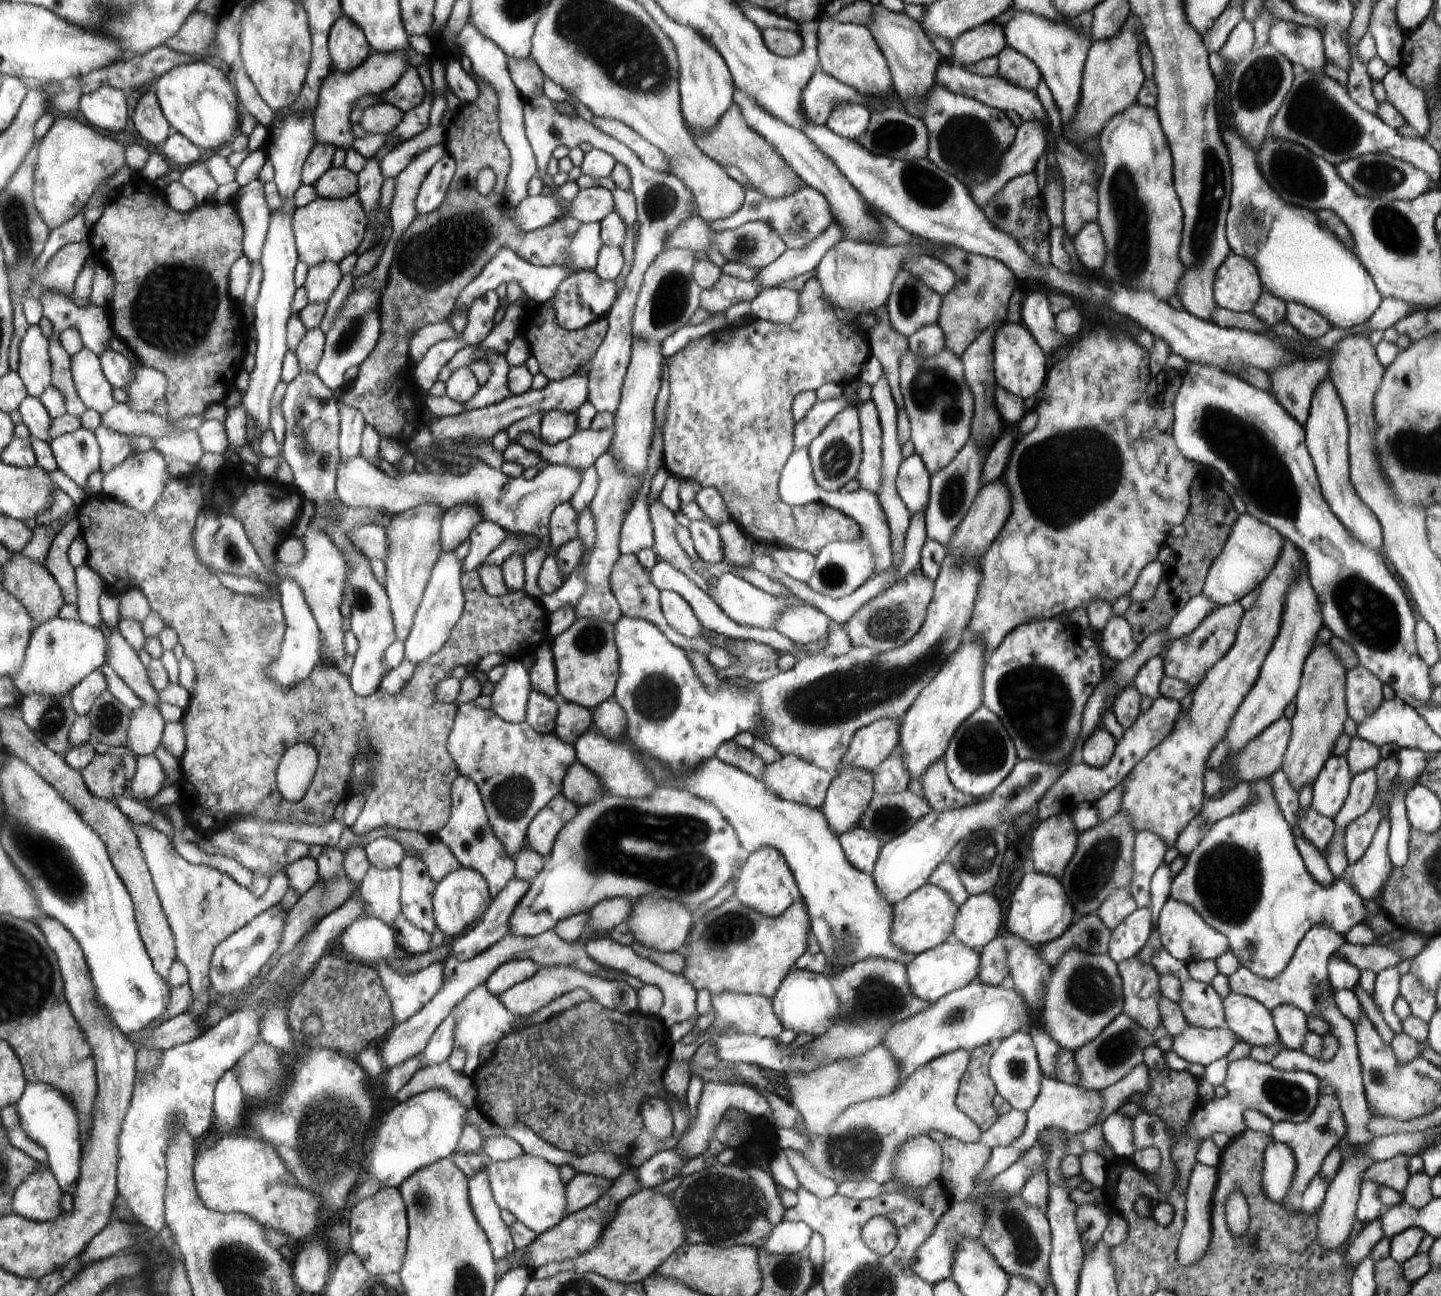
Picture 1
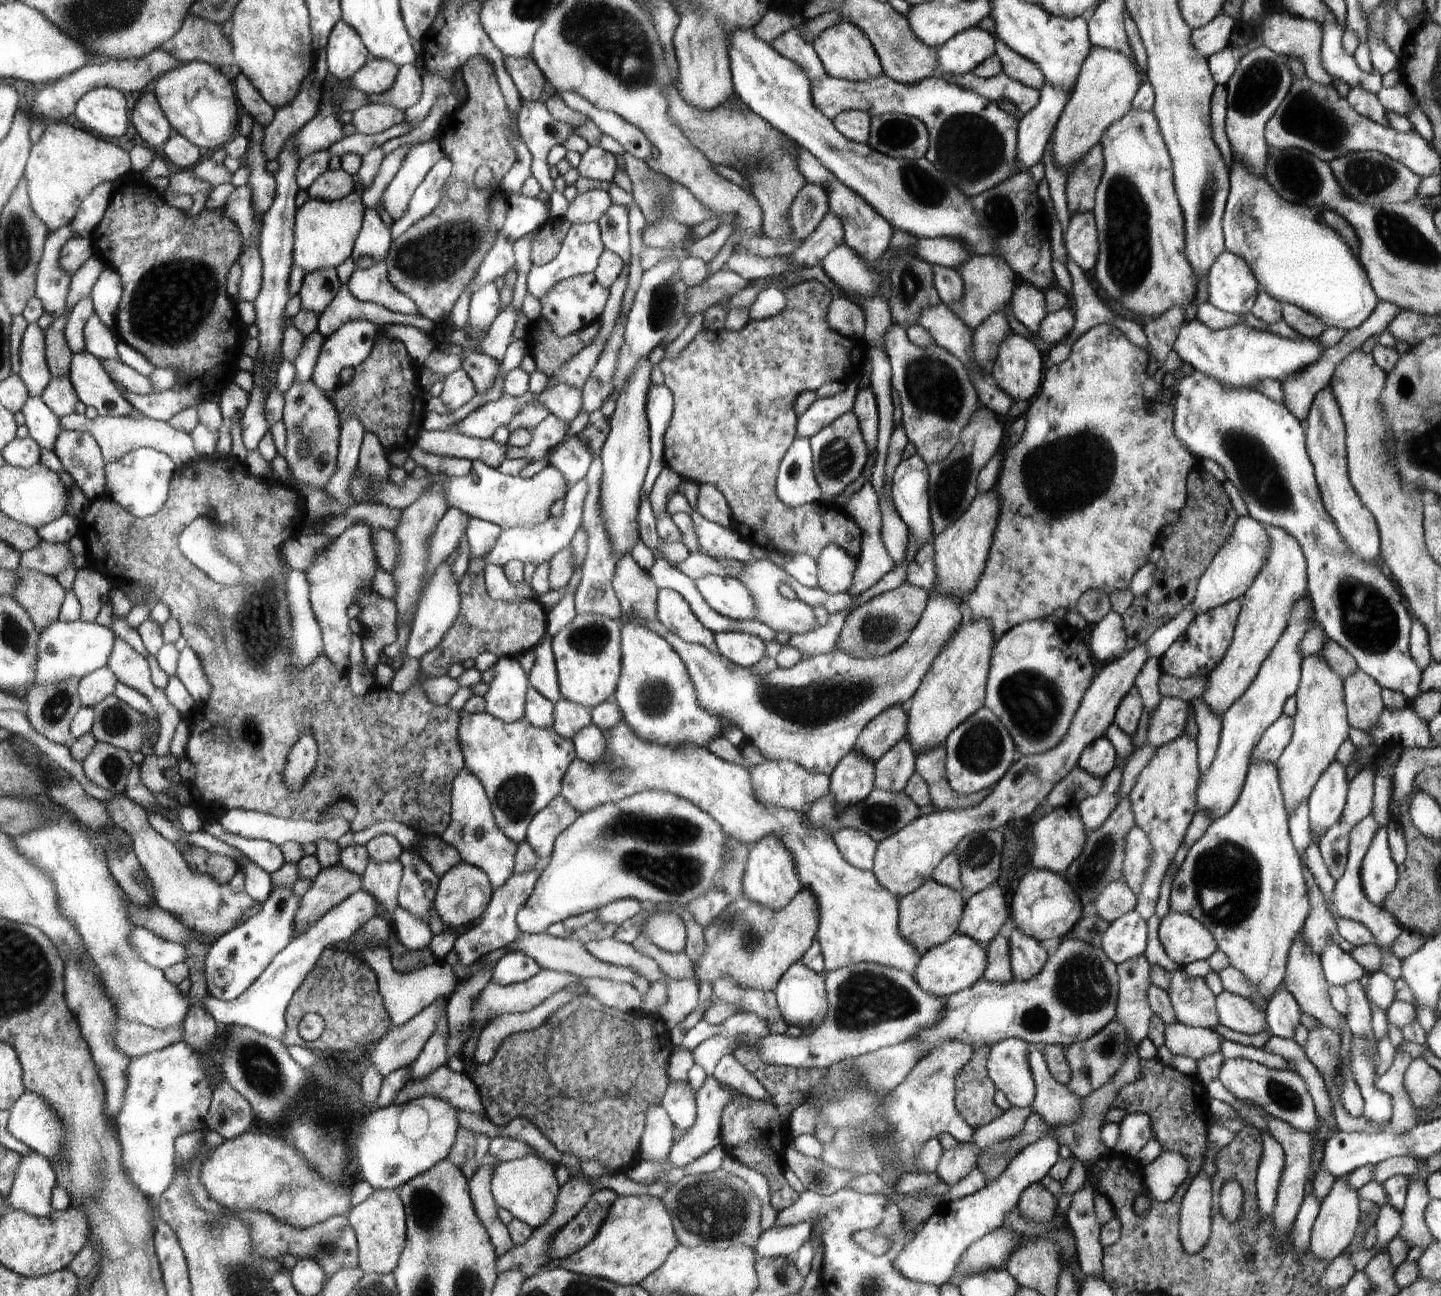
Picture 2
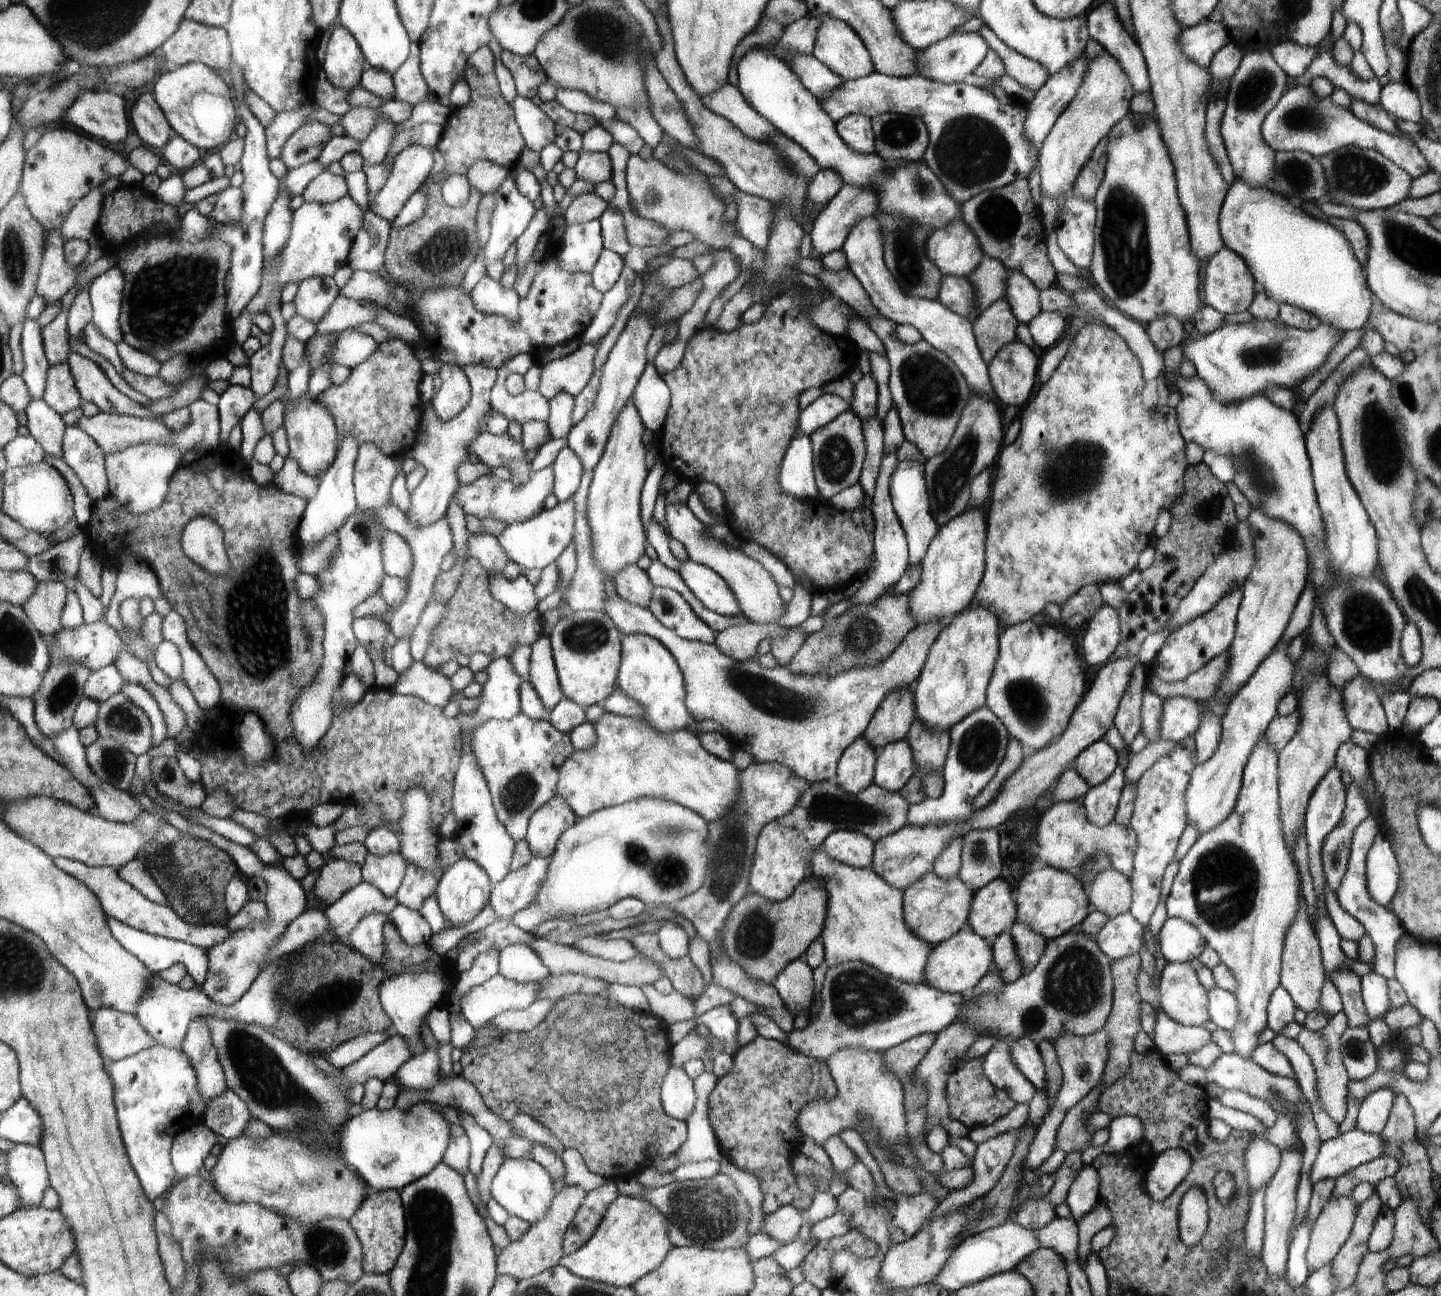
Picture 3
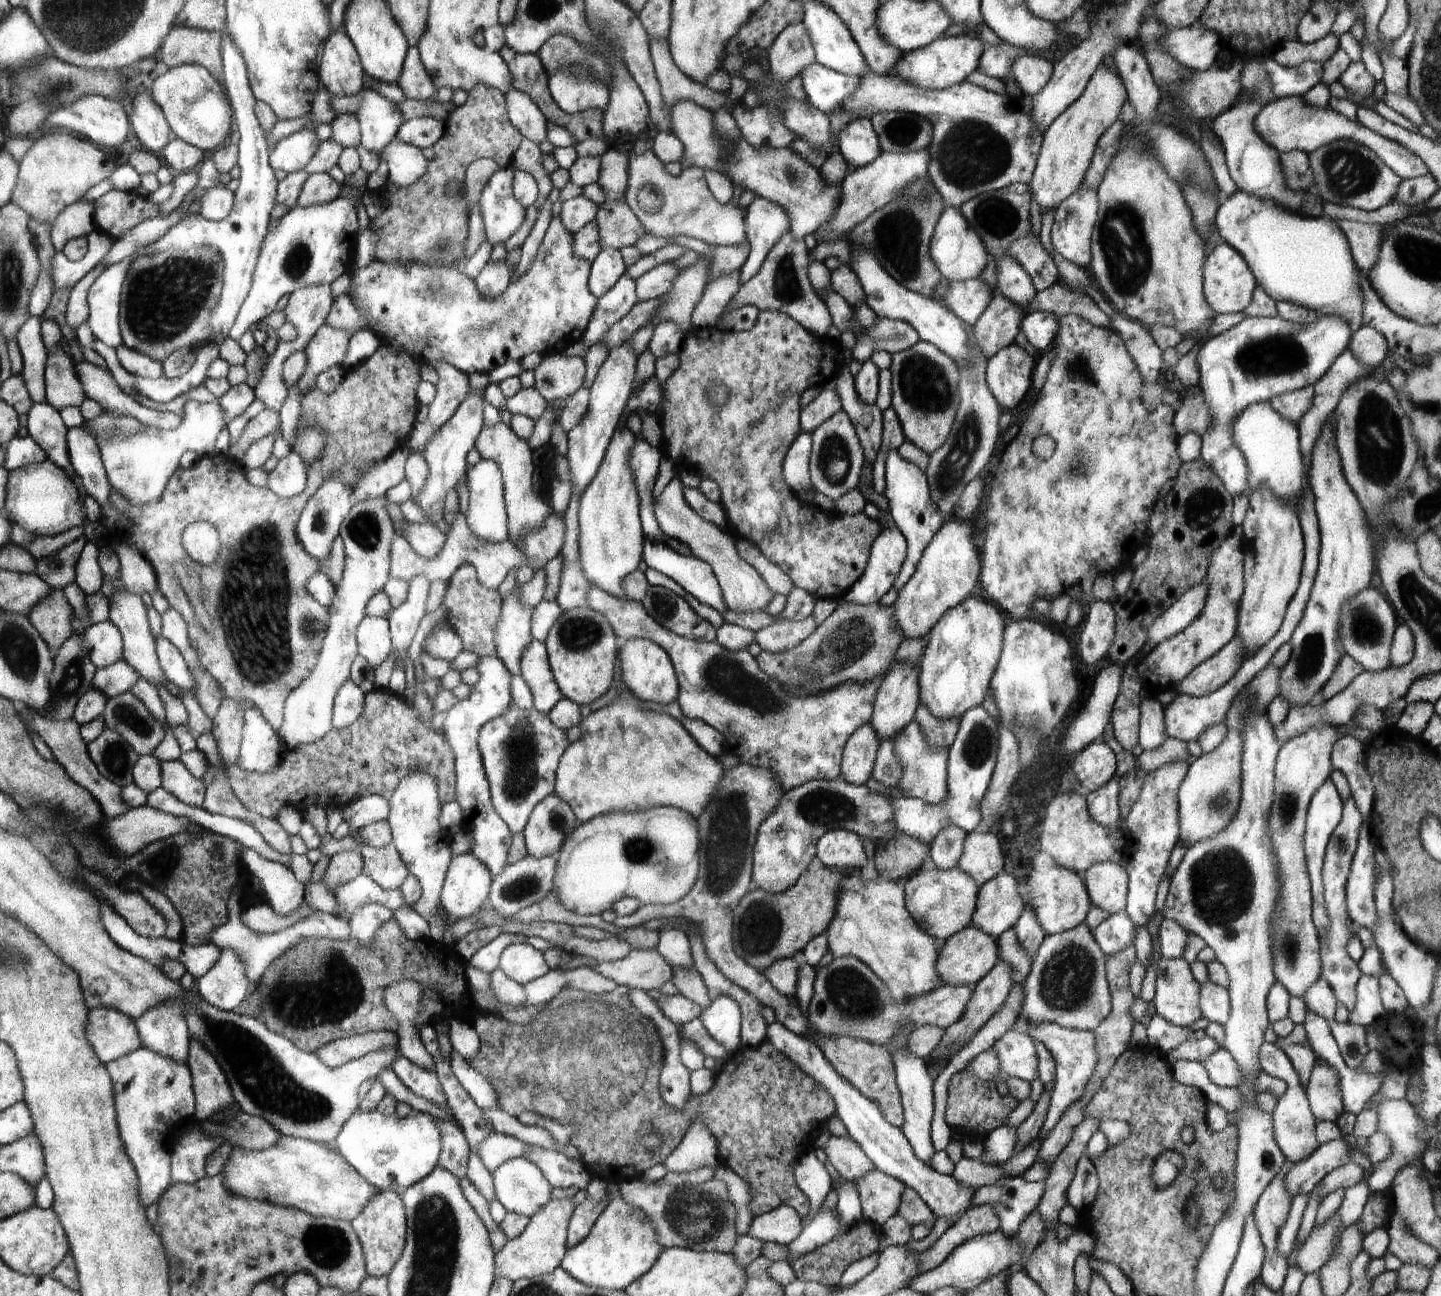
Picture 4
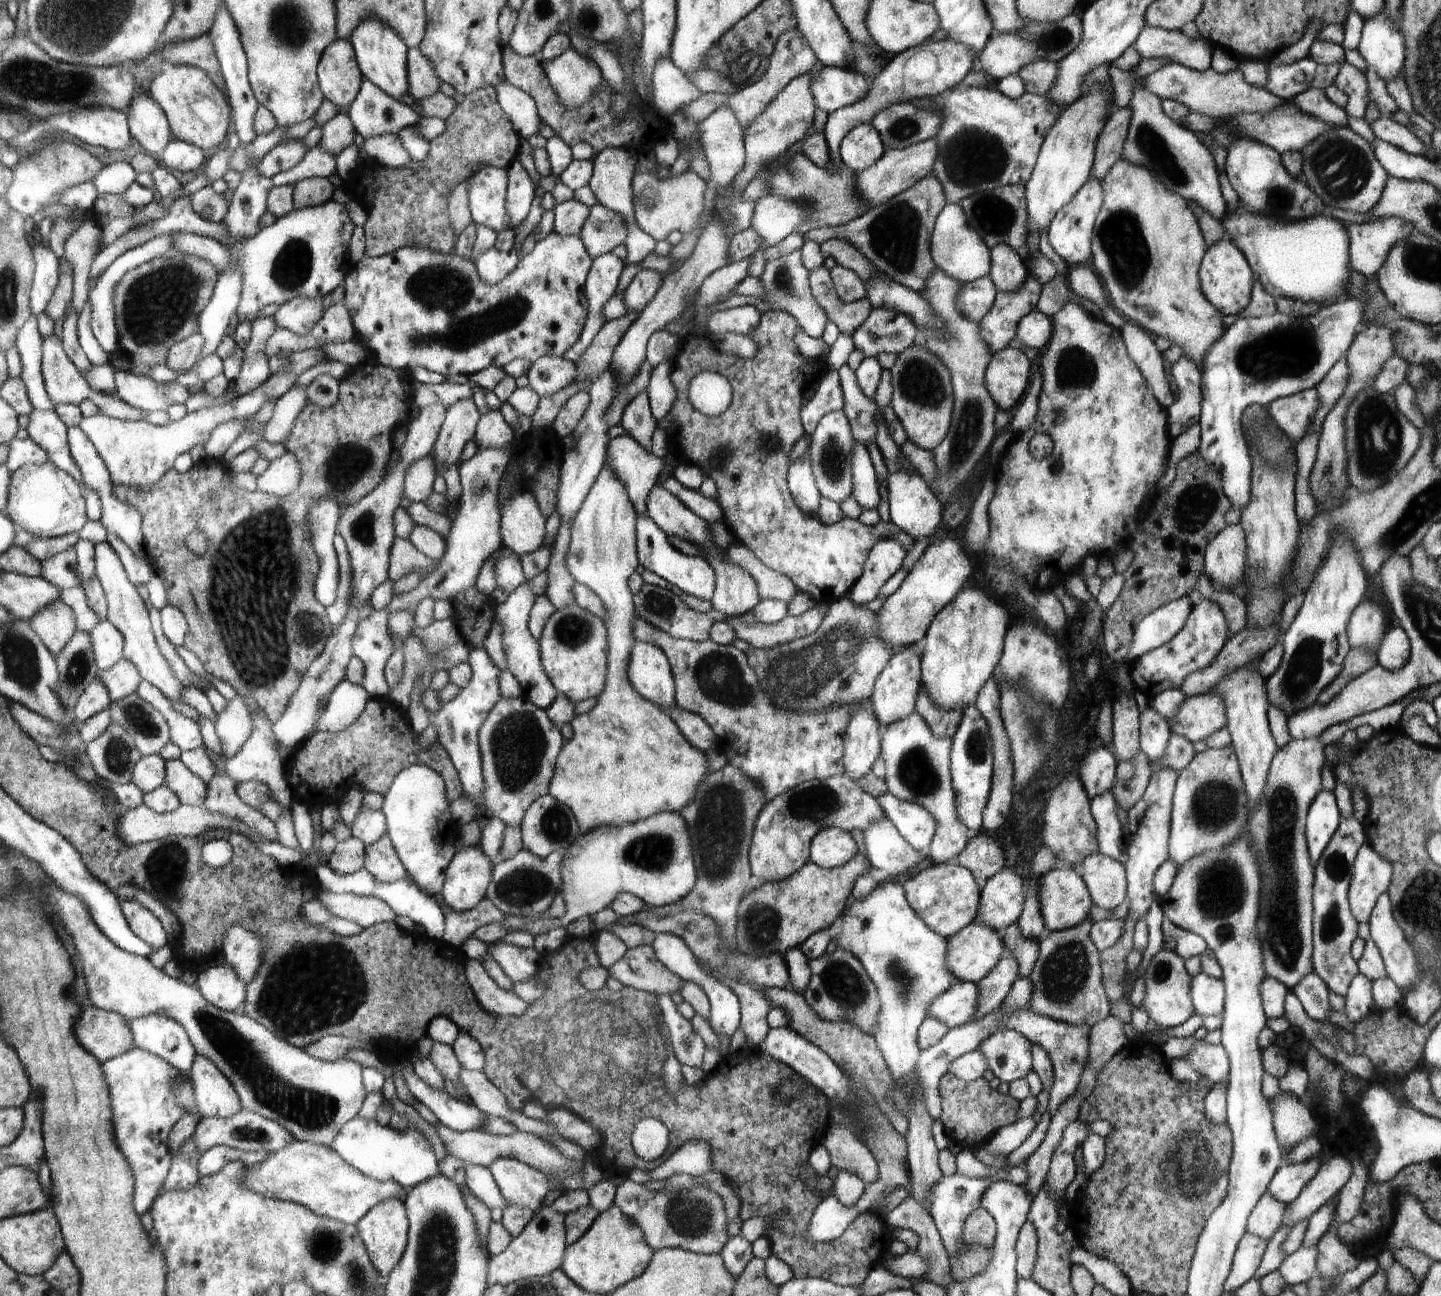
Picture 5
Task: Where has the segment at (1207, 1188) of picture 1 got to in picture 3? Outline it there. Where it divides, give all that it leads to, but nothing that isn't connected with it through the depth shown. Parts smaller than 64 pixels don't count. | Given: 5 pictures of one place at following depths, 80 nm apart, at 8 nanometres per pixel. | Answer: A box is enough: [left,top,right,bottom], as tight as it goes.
[1179,1186,1209,1247]

